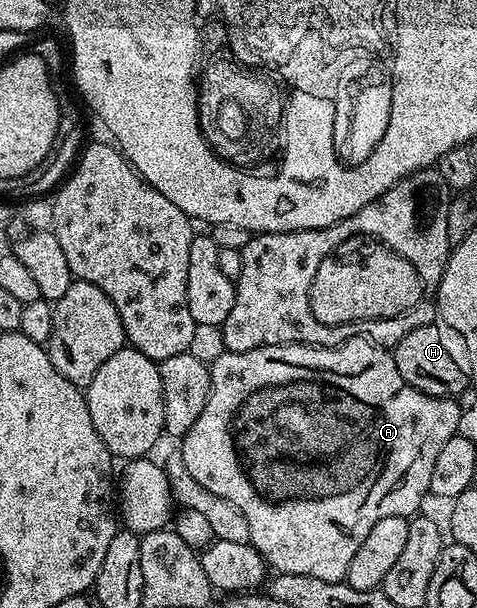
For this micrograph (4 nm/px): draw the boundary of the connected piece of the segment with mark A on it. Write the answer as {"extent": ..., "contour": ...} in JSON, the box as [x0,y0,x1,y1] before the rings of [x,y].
{"extent":[181,337,458,583],"contour":[[[366,337],[351,339],[348,343],[337,344],[336,347],[282,343],[280,347],[258,347],[245,353],[224,350],[222,354],[209,363],[209,401],[205,401],[205,409],[201,409],[201,417],[197,417],[193,429],[189,429],[189,433],[181,439],[185,469],[189,469],[193,481],[197,481],[201,489],[209,489],[209,493],[217,493],[217,497],[225,497],[225,501],[241,509],[245,521],[249,521],[250,544],[262,553],[268,568],[280,575],[318,577],[320,581],[334,583],[346,580],[353,553],[361,549],[361,541],[369,537],[369,529],[373,529],[377,521],[398,515],[411,517],[422,508],[419,506],[422,505],[423,498],[428,498],[429,477],[433,477],[433,465],[437,465],[437,453],[441,453],[445,441],[457,434],[458,402],[442,395],[426,395],[424,391],[409,385],[397,369],[394,354],[388,348],[378,347]]]}

